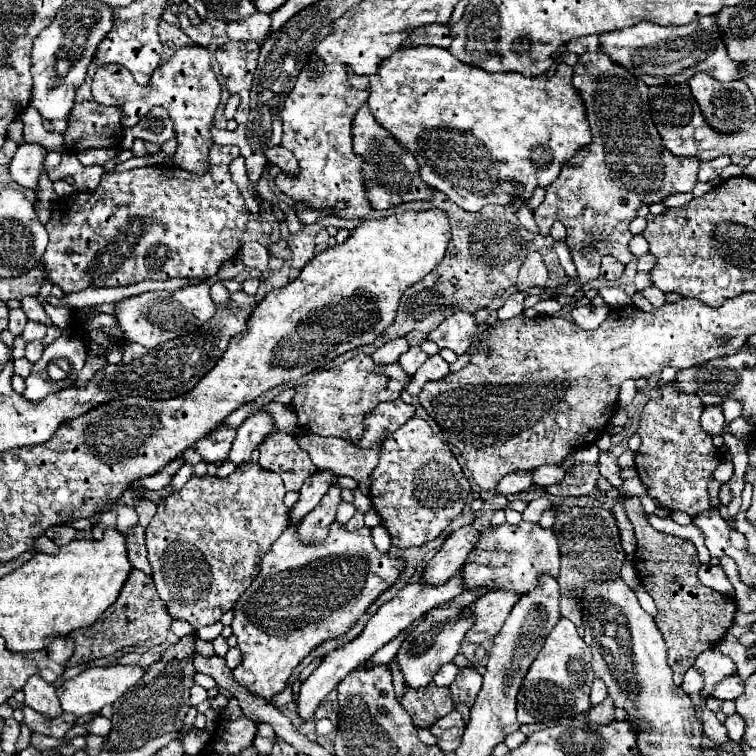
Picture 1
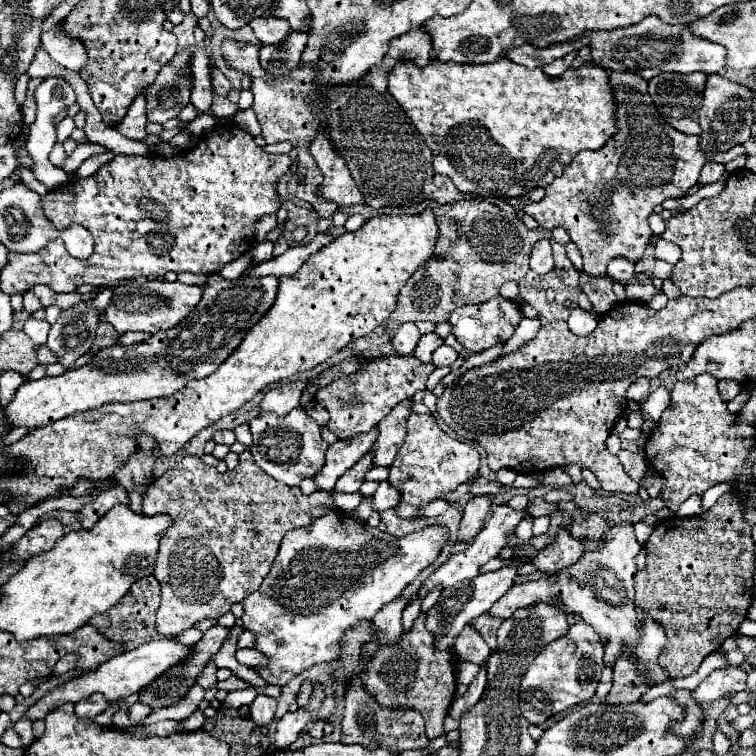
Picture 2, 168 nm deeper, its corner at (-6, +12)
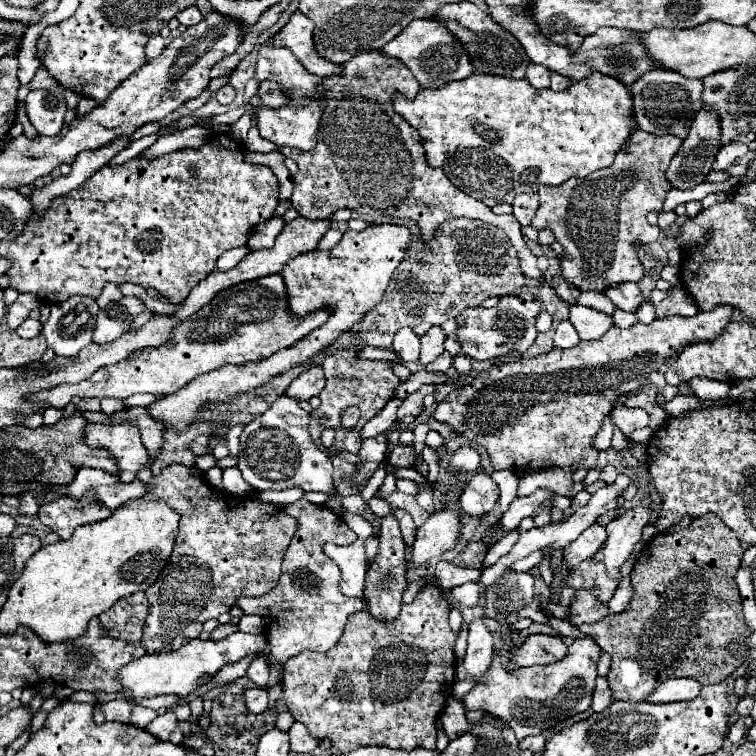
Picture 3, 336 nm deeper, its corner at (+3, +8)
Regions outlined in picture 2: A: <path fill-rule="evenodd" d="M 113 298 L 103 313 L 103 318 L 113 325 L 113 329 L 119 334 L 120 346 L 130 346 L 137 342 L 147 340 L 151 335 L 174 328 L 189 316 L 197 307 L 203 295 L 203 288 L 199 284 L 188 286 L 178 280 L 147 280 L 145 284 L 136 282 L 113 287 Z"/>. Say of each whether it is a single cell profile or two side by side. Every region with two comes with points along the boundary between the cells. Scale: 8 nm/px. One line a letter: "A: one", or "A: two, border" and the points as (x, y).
A: two, border (119, 334), (128, 330), (145, 331), (151, 334)

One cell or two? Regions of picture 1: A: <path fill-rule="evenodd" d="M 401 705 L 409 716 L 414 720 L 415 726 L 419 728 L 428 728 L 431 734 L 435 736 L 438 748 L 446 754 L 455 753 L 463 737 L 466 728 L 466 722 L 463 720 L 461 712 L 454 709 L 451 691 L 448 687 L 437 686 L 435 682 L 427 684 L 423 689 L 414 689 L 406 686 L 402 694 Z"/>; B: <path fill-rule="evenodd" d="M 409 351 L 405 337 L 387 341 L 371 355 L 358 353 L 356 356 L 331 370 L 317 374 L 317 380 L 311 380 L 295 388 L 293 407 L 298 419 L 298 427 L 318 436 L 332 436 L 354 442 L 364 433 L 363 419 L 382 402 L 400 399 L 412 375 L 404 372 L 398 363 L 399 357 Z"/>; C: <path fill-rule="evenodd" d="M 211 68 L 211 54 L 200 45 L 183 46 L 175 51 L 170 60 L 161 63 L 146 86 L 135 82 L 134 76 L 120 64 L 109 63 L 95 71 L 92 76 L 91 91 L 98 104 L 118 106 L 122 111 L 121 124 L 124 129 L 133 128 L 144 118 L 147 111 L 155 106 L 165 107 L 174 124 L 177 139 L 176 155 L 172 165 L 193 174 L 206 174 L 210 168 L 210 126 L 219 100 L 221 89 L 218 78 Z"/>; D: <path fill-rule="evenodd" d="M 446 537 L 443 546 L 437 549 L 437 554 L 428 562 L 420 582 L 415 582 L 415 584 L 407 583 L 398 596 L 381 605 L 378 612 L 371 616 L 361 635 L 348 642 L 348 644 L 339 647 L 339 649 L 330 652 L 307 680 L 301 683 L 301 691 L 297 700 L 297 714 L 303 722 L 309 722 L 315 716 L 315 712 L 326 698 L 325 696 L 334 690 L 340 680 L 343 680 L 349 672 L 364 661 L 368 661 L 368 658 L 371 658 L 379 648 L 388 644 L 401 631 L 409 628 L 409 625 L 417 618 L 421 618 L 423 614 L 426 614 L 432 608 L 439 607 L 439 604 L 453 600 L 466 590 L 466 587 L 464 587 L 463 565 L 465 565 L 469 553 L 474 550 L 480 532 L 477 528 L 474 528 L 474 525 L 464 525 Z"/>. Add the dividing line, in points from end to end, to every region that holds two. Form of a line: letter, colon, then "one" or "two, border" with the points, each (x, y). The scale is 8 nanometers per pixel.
A: two, border (453, 709), (437, 719), (430, 729)
B: two, border (370, 355), (378, 364), (397, 362)
C: one
D: two, border (462, 567), (443, 583), (431, 584), (420, 582)

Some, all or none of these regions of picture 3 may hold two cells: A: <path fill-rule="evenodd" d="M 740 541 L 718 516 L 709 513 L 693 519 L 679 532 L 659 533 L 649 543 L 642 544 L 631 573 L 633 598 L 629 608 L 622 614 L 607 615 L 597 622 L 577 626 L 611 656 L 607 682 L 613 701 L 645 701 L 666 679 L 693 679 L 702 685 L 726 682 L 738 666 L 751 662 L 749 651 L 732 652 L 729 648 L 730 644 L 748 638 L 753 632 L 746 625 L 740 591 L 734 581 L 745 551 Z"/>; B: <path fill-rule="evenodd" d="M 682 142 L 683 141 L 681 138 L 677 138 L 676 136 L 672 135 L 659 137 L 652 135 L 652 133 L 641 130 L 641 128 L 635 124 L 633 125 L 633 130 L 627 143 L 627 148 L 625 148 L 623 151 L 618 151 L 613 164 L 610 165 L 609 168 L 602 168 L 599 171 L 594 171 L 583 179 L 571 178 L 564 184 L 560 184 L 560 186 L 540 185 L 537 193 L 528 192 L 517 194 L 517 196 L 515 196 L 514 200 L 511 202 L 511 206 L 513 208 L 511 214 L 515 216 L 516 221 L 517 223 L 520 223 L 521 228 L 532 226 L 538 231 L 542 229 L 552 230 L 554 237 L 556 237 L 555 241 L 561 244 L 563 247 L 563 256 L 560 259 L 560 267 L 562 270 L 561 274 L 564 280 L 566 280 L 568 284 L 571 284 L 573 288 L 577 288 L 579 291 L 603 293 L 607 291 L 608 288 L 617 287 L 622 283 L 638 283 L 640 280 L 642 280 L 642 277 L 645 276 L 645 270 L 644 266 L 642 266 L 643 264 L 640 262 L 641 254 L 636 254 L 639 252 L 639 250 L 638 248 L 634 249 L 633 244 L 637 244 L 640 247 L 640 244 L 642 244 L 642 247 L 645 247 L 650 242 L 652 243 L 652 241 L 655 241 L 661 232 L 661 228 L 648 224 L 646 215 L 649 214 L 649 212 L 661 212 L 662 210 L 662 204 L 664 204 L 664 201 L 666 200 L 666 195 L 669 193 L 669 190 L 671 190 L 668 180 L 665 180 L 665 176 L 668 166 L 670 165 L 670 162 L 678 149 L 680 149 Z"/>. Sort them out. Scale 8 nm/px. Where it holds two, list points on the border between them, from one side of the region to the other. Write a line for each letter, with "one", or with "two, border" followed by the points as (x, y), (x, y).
A: one
B: two, border (537, 193), (538, 207), (530, 222), (531, 225)

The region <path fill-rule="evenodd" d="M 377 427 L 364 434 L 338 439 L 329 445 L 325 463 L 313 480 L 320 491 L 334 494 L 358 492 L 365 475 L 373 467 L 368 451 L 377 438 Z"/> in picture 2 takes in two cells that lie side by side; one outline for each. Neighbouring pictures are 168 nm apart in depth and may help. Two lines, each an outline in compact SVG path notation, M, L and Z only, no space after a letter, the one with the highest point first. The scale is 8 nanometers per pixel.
M375 427L370 432L338 439L330 444L325 453L323 467L312 478L319 490L332 492L338 478L368 453L377 438L377 433L377 427Z
M370 453L364 454L355 465L351 466L349 470L338 478L335 487L333 487L332 493L358 492L360 486L363 485L363 481L366 481L366 472L372 467L373 461Z

